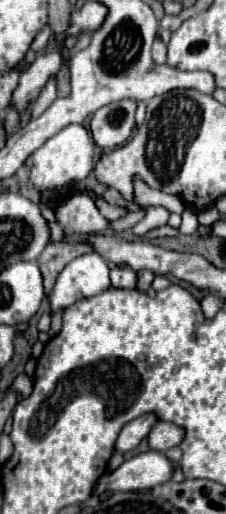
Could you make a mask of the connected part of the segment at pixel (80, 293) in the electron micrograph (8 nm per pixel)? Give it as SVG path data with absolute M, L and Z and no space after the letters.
M83 254L71 260L59 274L53 292L49 294L51 312L65 310L73 302L83 298L93 298L111 288L109 266L97 254Z

